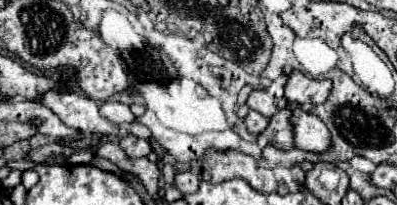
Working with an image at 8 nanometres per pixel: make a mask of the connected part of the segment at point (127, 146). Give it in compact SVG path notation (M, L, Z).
M125 135L125 137L121 137L121 143L119 143L121 147L123 147L123 151L129 155L129 157L147 157L149 153L151 153L151 145L149 145L149 141L145 141L145 139L139 139L139 137L135 137L135 135Z

